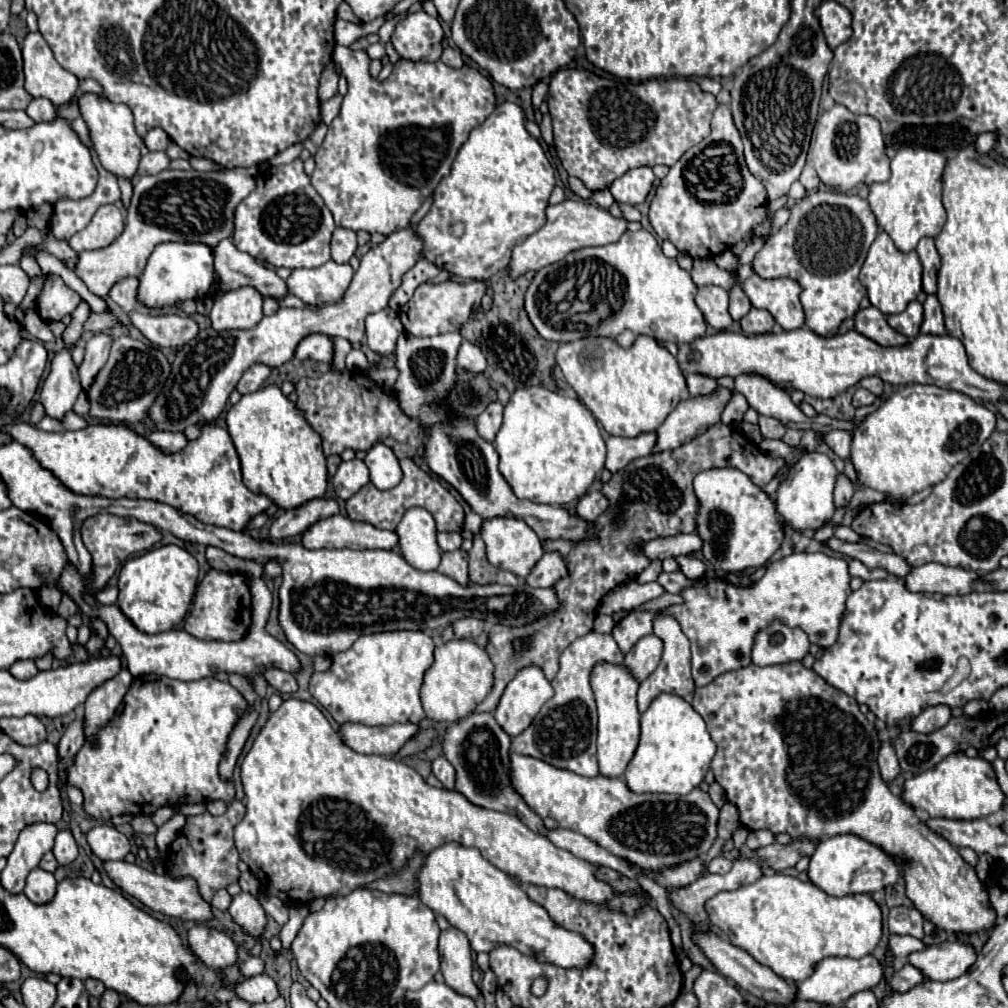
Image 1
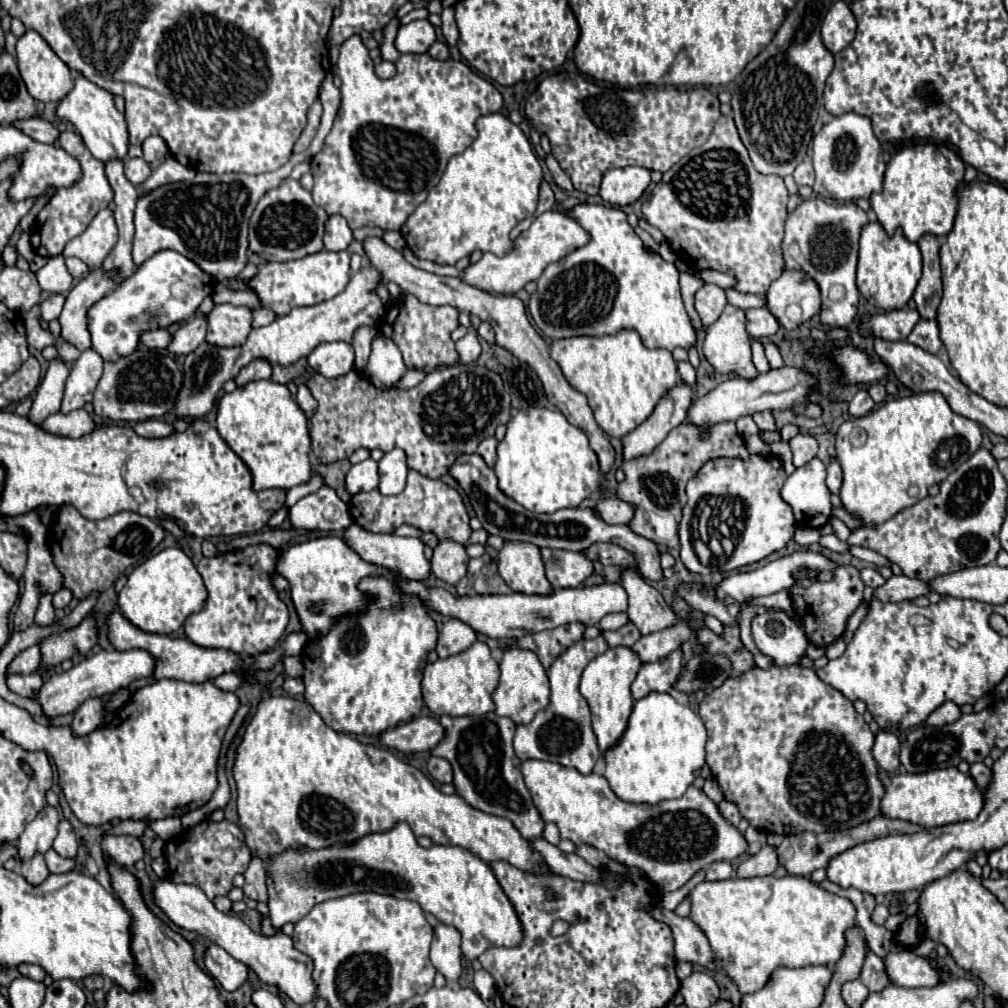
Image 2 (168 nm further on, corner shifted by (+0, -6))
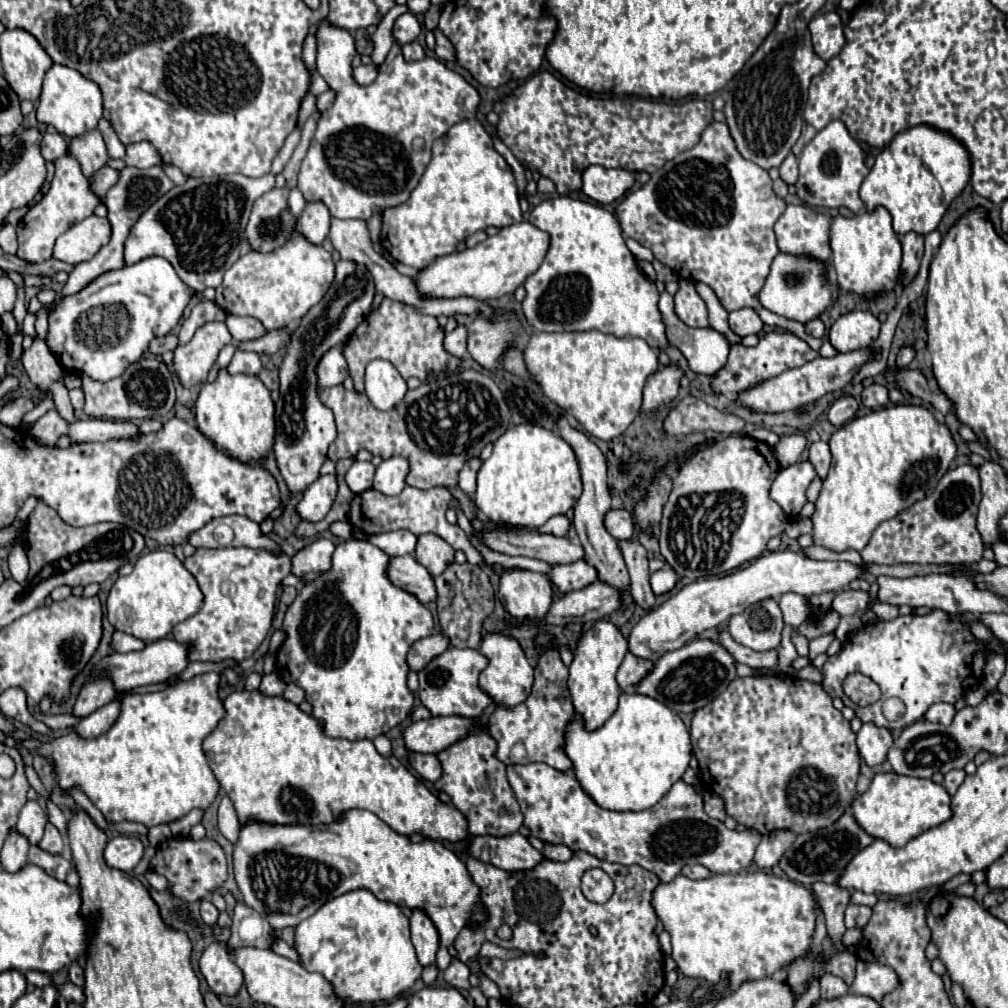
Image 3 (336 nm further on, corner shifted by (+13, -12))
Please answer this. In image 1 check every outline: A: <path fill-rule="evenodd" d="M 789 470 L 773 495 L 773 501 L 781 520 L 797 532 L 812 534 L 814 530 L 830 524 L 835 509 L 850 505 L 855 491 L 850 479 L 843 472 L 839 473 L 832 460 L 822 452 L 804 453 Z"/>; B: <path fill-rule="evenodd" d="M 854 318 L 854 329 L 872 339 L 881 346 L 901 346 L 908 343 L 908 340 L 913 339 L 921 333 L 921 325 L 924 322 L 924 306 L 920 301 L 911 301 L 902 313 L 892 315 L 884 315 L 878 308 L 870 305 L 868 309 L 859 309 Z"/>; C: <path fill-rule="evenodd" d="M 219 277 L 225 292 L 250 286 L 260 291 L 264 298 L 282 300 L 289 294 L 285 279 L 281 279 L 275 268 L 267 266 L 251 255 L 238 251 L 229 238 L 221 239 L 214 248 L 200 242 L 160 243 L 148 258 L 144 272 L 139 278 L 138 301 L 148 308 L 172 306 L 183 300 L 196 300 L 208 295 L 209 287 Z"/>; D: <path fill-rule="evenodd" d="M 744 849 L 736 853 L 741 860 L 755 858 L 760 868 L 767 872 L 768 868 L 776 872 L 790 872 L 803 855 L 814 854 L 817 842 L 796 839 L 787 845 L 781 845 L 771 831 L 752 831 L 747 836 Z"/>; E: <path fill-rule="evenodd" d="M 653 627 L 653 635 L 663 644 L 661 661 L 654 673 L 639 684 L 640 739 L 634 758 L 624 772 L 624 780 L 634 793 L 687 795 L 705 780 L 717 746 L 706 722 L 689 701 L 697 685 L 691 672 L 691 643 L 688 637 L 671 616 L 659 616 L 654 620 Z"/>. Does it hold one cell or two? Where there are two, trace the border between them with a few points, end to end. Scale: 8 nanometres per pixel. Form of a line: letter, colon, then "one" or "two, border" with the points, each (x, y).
A: two, border (839, 473), (832, 496), (835, 508)
B: two, border (887, 316), (887, 322), (908, 339)
C: two, border (213, 248), (213, 262), (215, 275)
D: two, border (776, 843), (757, 848), (744, 848)
E: two, border (688, 700), (677, 694), (661, 693), (641, 714)

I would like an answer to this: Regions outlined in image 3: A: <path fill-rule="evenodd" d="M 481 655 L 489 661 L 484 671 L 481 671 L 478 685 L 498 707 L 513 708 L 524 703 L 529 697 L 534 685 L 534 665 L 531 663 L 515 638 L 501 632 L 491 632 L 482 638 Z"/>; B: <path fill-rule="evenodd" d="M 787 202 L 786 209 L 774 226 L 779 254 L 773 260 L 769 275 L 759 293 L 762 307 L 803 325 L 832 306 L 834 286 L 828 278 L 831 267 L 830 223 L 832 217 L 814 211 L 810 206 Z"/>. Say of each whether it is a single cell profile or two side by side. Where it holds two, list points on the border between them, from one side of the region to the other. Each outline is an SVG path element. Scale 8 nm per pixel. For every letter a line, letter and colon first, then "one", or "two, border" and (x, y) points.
A: one
B: two, border (779, 252), (807, 256), (811, 259), (819, 260), (828, 268)

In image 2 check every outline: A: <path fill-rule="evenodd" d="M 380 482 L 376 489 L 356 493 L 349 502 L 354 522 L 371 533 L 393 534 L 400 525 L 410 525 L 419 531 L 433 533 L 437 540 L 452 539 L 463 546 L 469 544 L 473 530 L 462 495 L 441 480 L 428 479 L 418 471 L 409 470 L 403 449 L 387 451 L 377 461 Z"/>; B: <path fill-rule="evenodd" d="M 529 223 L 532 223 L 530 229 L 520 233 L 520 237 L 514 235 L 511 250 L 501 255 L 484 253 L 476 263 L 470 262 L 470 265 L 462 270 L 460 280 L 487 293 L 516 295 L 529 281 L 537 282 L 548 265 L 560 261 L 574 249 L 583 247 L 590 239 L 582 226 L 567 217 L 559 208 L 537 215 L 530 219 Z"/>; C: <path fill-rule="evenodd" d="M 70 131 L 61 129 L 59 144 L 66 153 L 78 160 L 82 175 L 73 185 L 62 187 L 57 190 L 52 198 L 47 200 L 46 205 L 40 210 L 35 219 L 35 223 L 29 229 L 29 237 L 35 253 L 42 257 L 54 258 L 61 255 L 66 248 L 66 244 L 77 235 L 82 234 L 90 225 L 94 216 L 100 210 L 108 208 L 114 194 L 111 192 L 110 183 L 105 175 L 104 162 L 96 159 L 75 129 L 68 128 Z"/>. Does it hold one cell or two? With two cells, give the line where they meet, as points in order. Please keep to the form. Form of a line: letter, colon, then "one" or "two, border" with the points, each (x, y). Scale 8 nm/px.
A: two, border (409, 470), (406, 476), (405, 487), (400, 492), (388, 495), (383, 494), (377, 487)
B: one
C: one

